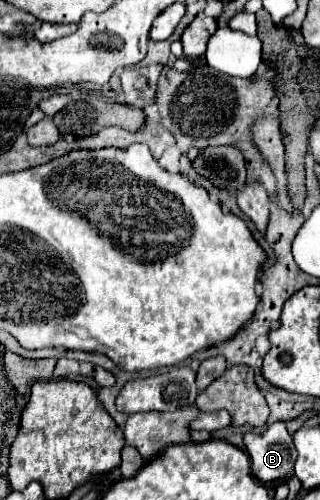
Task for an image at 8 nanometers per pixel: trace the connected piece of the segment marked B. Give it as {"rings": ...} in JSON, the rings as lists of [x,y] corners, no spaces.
{"rings":[[[273,422],[263,434],[245,432],[243,442],[251,458],[251,472],[259,482],[281,482],[293,476],[295,446],[285,422]]]}

